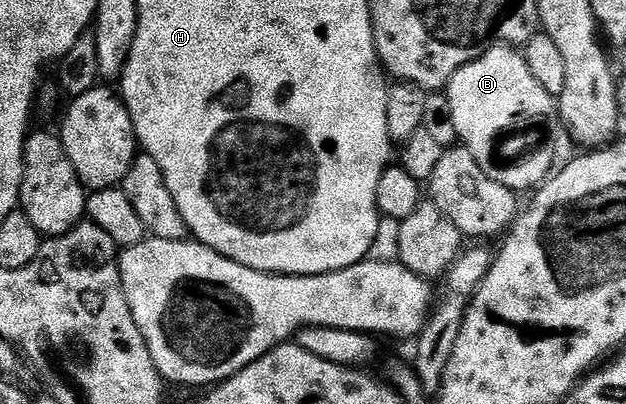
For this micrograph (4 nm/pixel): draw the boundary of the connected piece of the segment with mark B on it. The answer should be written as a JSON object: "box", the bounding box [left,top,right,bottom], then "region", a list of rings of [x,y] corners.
{"box":[448,45,559,193],"region":[[[505,45],[491,47],[476,61],[464,65],[451,77],[448,94],[452,105],[452,122],[456,125],[458,134],[458,143],[466,147],[468,153],[472,153],[472,157],[476,157],[476,165],[480,165],[480,169],[484,169],[488,178],[492,181],[500,181],[500,185],[512,189],[515,193],[523,193],[522,191],[528,190],[529,187],[537,188],[546,182],[552,171],[550,166],[554,163],[552,148],[546,147],[543,151],[522,155],[515,163],[502,163],[497,151],[502,135],[508,134],[509,131],[522,131],[525,127],[530,126],[546,127],[553,119],[555,122],[559,118],[555,96],[550,95],[548,89],[544,89],[544,85],[540,85],[540,81],[536,81],[536,77],[532,77],[532,69],[528,69],[525,54]]]}

